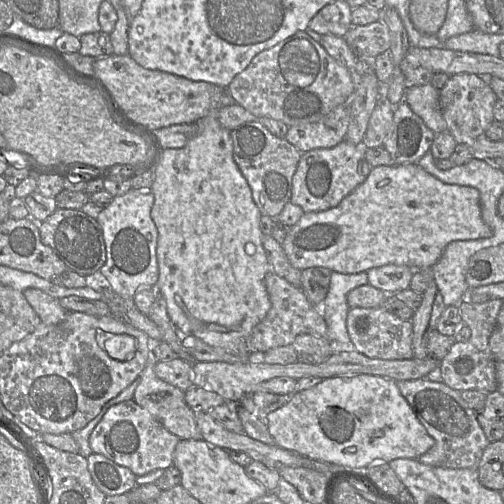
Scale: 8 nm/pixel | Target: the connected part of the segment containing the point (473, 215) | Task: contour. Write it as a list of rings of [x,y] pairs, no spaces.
[[[411,163],[373,167],[366,180],[336,207],[304,213],[290,227],[281,245],[291,265],[301,271],[325,267],[342,274],[356,274],[392,264],[408,266],[413,270],[430,270],[449,243],[490,236],[492,230],[482,219],[480,193],[476,188],[446,184],[426,172],[418,163]]]

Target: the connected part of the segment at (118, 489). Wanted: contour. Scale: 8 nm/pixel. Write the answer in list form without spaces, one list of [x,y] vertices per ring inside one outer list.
[[[92,453],[87,461],[93,482],[106,496],[125,494],[136,486],[137,476],[107,457]]]

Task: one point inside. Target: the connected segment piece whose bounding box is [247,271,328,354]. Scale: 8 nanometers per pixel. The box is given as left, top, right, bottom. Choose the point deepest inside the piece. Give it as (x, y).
(291, 314)

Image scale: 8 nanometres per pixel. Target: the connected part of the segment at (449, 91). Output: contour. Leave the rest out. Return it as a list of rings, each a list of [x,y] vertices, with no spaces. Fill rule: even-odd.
[[[470,73],[450,75],[446,84],[439,90],[439,96],[447,131],[457,143],[473,142],[477,137],[484,135],[495,120],[493,106],[498,98],[486,82],[485,77]]]

